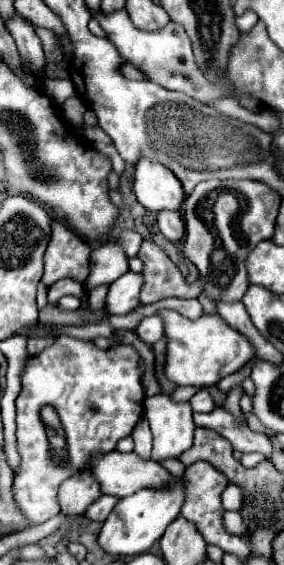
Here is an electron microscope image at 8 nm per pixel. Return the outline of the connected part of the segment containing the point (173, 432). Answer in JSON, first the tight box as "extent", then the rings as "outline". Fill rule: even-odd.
{"extent":[145,394,195,460],"outline":[[[167,394],[151,396],[145,400],[145,418],[153,432],[151,460],[179,458],[191,448],[195,422],[189,402],[173,402]]]}

